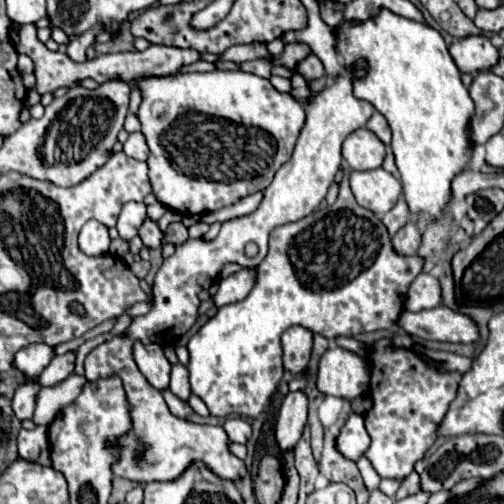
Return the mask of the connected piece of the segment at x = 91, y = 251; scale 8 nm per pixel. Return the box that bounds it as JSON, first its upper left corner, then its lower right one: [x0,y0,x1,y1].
[78,220,110,256]

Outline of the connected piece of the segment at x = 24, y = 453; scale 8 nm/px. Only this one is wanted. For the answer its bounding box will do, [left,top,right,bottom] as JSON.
[18,426,48,462]

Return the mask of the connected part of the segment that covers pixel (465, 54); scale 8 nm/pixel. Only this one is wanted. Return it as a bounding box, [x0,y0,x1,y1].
[450,36,498,72]

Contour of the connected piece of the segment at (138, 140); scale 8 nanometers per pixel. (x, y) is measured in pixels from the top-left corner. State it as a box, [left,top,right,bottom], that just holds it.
[124,132,148,162]

